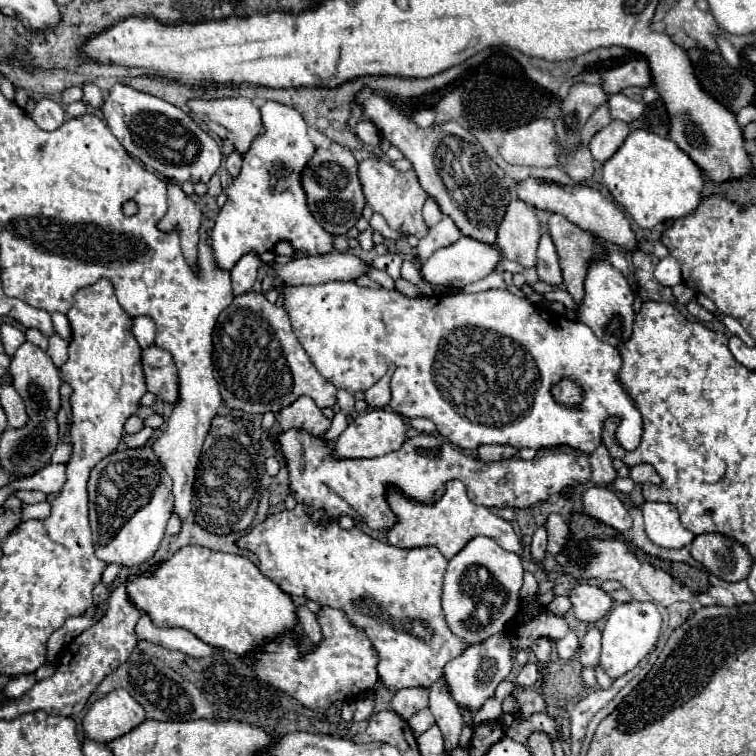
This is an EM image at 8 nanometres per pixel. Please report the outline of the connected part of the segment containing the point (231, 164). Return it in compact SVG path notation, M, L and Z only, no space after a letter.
M233 151L233 153L227 157L225 165L227 165L227 171L229 171L229 175L235 179L235 177L239 175L239 169L241 169L241 155L239 155L237 151Z

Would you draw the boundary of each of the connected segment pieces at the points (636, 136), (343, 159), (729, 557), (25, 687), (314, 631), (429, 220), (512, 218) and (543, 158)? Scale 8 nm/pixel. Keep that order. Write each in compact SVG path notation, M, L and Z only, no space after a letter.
M637 129L631 131L617 153L603 163L603 183L607 185L611 197L639 227L651 229L657 223L679 219L695 211L705 179L699 167L671 139Z
M331 143L329 149L317 149L307 163L307 169L303 169L301 185L307 193L311 215L319 221L319 225L323 225L323 229L327 229L327 233L347 235L347 231L355 227L365 205L365 197L357 179L357 161L347 147Z
M719 533L697 535L689 545L689 551L695 561L723 581L743 581L753 567L747 549Z
M29 673L29 675L23 675L23 677L13 677L1 691L3 697L7 699L17 699L17 697L23 697L23 693L27 693L33 685L35 685L35 675Z
M301 605L301 607L297 609L297 613L299 613L299 621L301 621L301 625L303 625L305 635L307 635L313 643L319 645L319 641L323 641L323 633L321 633L321 629L319 629L317 617L315 617L305 605Z
M427 199L425 207L423 207L423 219L425 219L425 225L429 225L429 227L437 225L443 219L443 213L433 199Z
M515 199L507 207L507 213L497 231L497 247L503 257L517 261L523 269L535 267L539 247L541 225L529 205Z
M537 119L505 133L499 145L501 157L511 165L553 167L557 165L557 141L551 119Z

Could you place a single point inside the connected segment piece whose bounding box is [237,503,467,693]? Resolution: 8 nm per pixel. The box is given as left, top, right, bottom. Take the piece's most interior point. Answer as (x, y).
(394, 595)

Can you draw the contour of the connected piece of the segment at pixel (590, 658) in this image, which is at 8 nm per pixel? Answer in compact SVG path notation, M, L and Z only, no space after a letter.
M589 627L579 649L579 661L585 667L595 667L599 663L599 651L601 651L601 629Z

